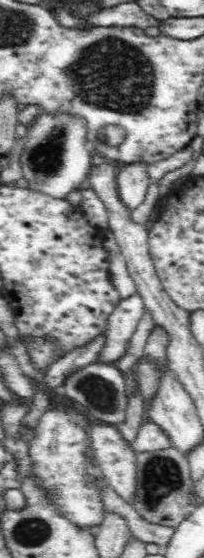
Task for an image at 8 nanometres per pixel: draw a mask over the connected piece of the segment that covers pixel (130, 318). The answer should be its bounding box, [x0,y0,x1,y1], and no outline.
[94,291,145,365]

